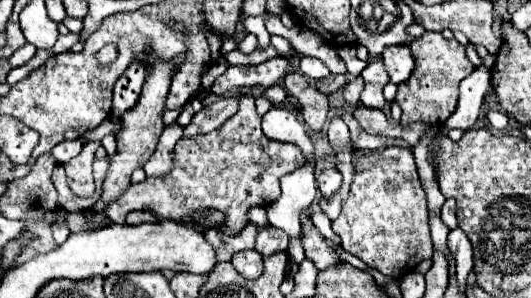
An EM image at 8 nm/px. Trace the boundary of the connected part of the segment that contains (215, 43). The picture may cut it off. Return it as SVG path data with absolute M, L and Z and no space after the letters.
M208 33L207 38L208 38L208 42L210 45L210 50L211 50L211 63L209 63L209 65L207 65L207 67L205 67L205 72L209 69L210 64L213 64L213 62L216 62L220 58L220 48L222 45L221 39L214 34Z

